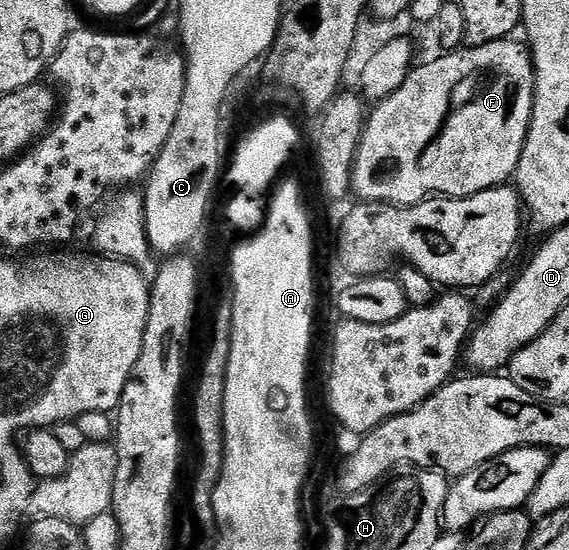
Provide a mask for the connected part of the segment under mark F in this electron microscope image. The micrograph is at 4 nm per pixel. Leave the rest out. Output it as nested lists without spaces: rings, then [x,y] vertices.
[[[515,38],[494,40],[488,44],[476,44],[464,47],[462,50],[439,54],[436,60],[428,64],[412,67],[411,73],[405,78],[405,82],[399,89],[378,101],[370,109],[367,122],[363,125],[363,137],[359,143],[359,149],[355,155],[355,169],[351,186],[354,195],[363,202],[377,204],[419,204],[424,198],[431,198],[438,194],[443,198],[457,196],[472,196],[478,192],[484,192],[490,188],[506,185],[512,179],[521,162],[521,150],[525,146],[525,138],[529,134],[531,115],[533,114],[533,102],[535,101],[535,64],[531,60],[531,54],[526,43],[518,44]]]

